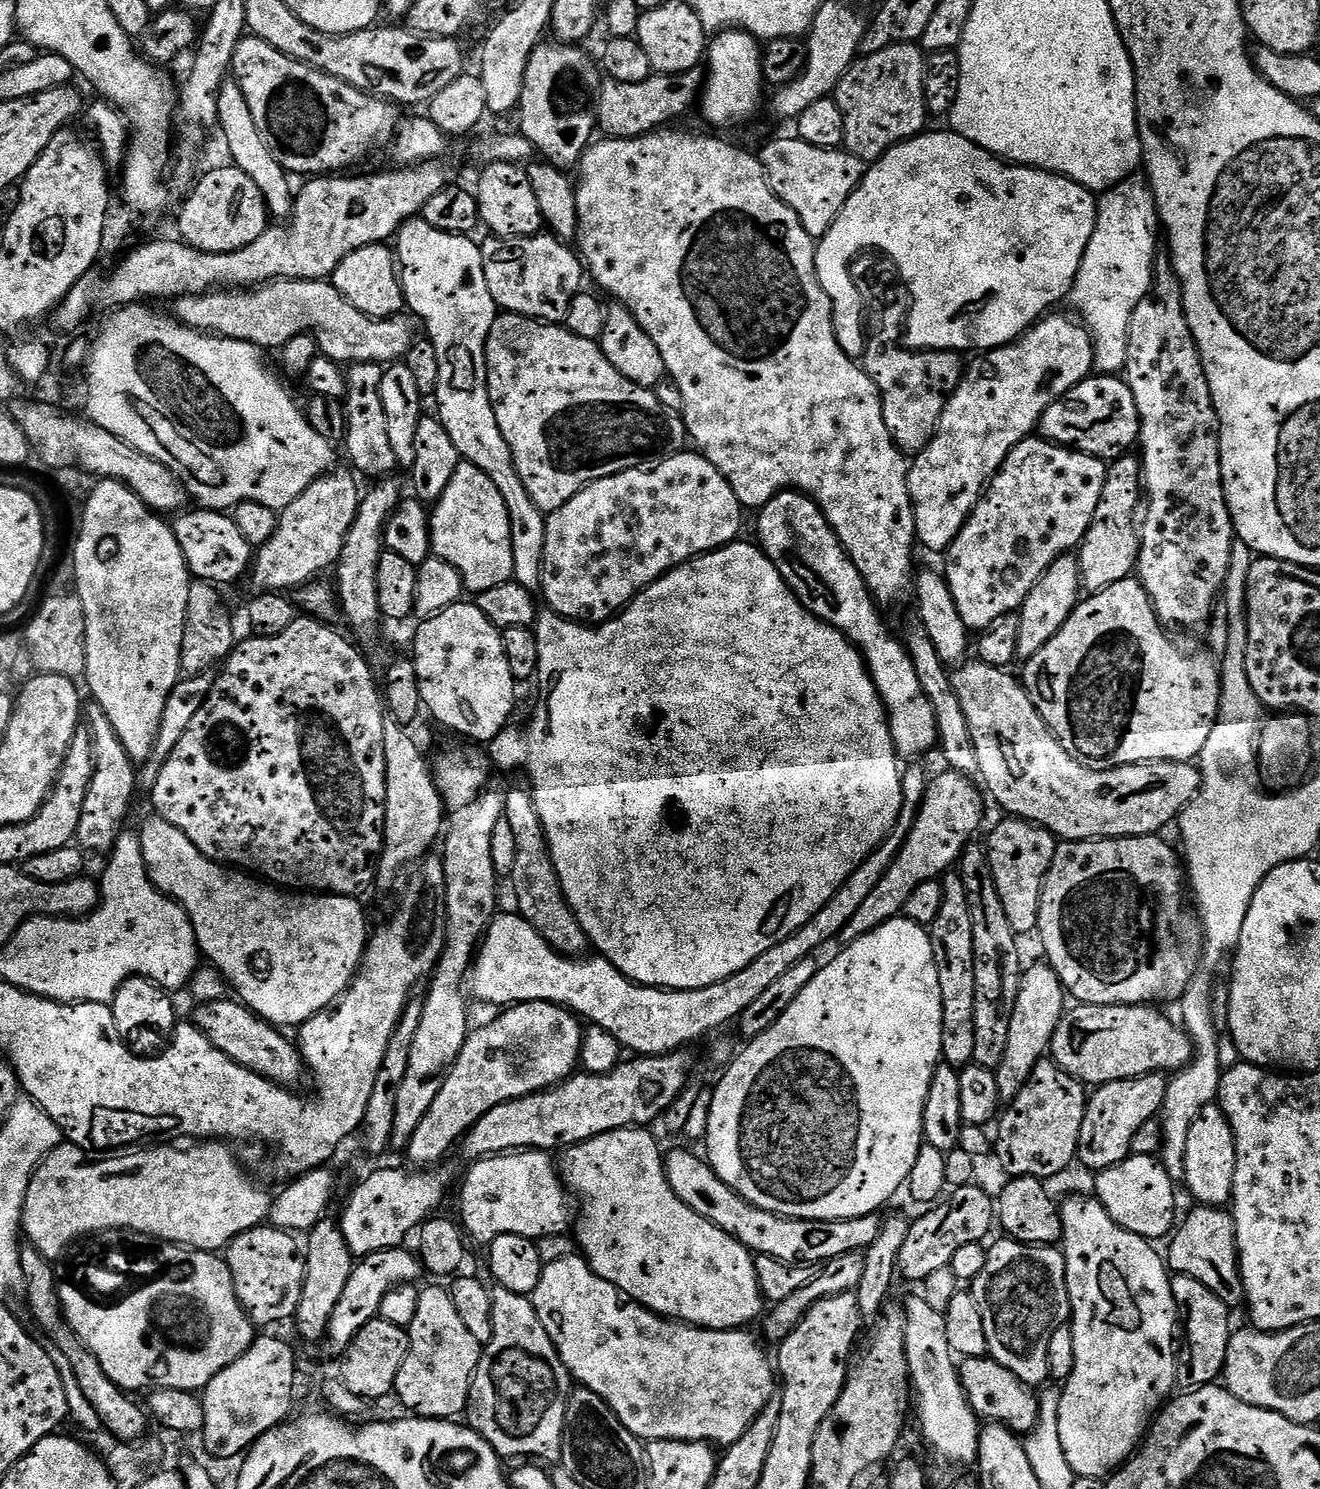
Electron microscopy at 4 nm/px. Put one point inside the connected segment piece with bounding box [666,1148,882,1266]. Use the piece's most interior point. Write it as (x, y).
(793, 1241)

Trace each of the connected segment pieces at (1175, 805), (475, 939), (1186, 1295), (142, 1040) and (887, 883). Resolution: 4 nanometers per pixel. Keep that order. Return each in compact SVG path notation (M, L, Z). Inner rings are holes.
M979 658L969 659L952 672L954 694L958 694L958 702L962 702L962 714L966 714L966 726L970 726L974 754L978 754L979 779L987 795L991 799L993 796L1008 811L1005 813L1009 817L1039 824L1061 841L1151 836L1164 830L1160 828L1166 827L1171 820L1173 823L1199 792L1202 773L1192 762L1157 760L1151 764L1101 769L1082 766L1082 762L1070 758L1068 751L1049 730L1042 714L1038 714L1023 683L1010 673Z
M485 790L466 810L460 812L443 837L442 859L446 870L446 942L436 964L436 971L427 985L428 996L424 1000L421 1025L410 1049L409 1066L406 1076L398 1090L397 1113L394 1114L391 1147L407 1149L418 1122L426 1118L426 1110L438 1098L442 1082L450 1074L462 1046L470 1031L468 1024L469 993L466 985L476 954L488 925L497 915L496 883L498 877L494 870L494 858L490 858L490 838L494 826L504 818L504 792Z
M1172 1276L1172 1293L1176 1299L1179 1319L1182 1321L1182 1351L1176 1361L1176 1382L1181 1389L1204 1388L1221 1379L1226 1350L1232 1341L1233 1313L1227 1304L1211 1292L1198 1278Z
M131 976L114 994L111 1002L114 1026L124 1045L136 1056L158 1056L172 1042L176 1033L178 1017L176 1004L169 993L145 976Z
M944 770L937 779L935 777L928 785L924 800L916 812L914 826L902 850L886 870L882 882L870 890L866 902L858 906L854 918L846 922L839 939L844 944L849 944L862 938L862 934L870 934L870 930L882 926L886 921L897 919L904 911L906 898L914 894L916 887L922 886L922 882L943 877L951 869L948 867L951 864L953 867L964 855L965 848L973 843L975 836L972 835L979 830L980 823L984 820L984 800L986 801L986 796L981 785L971 775Z

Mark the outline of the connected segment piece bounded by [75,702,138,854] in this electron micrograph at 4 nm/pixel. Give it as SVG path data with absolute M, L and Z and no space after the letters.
M94 702L87 705L86 724L92 734L94 778L90 778L90 794L86 794L82 818L78 818L75 843L85 853L108 854L116 847L120 833L125 831L124 819L132 808L132 799L138 793L138 768L133 764L130 754L126 754L126 746L118 742L118 734L114 734L110 718L106 718L104 711Z

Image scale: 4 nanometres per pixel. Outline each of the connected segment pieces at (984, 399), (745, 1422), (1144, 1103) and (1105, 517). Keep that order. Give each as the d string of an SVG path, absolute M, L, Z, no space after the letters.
M1048 314L1039 322L1032 325L1022 337L1022 342L1013 342L1004 345L1003 348L993 348L992 351L986 352L975 357L976 360L967 365L964 369L964 377L961 378L959 386L956 387L952 397L946 402L946 410L942 410L942 418L936 427L934 438L921 450L915 453L914 459L911 461L908 470L908 489L910 490L910 498L912 499L912 509L916 515L916 538L922 545L925 544L932 552L947 553L948 548L954 542L954 538L958 538L958 534L962 530L964 523L970 518L970 514L976 508L976 503L980 501L987 487L991 484L992 479L996 476L996 471L1000 469L1006 462L1006 458L1010 454L1010 450L1014 450L1014 446L1018 446L1022 441L1029 439L1037 431L1042 414L1049 408L1055 400L1061 400L1066 393L1074 386L1078 386L1083 380L1087 380L1093 375L1096 355L1094 354L1094 346L1092 345L1092 336L1084 327L1079 319L1068 316L1052 316L1056 314Z
M575 1254L545 1264L542 1278L538 1278L538 1286L533 1290L530 1299L542 1326L546 1326L546 1334L550 1338L550 1342L554 1342L562 1362L568 1368L568 1375L579 1387L594 1390L594 1394L598 1394L598 1398L606 1401L610 1410L614 1410L614 1414L618 1414L622 1426L626 1426L626 1430L630 1430L630 1434L634 1434L642 1441L689 1440L690 1442L698 1442L702 1440L711 1442L716 1446L727 1446L738 1442L740 1438L745 1436L752 1423L762 1414L764 1407L774 1399L775 1392L772 1391L775 1388L777 1391L778 1376L774 1371L773 1361L772 1364L768 1361L763 1346L748 1333L748 1330L719 1332L713 1328L697 1328L678 1320L669 1320L667 1316L659 1316L657 1312L643 1308L641 1304L629 1302L614 1285L598 1278L598 1274L594 1274L594 1270L583 1255Z
M1160 1074L1135 1076L1099 1085L1091 1093L1088 1109L1082 1118L1082 1134L1078 1138L1076 1151L1079 1163L1084 1163L1092 1174L1099 1174L1128 1159L1132 1155L1134 1134L1159 1117L1167 1089L1168 1080Z
M1132 454L1120 456L1108 464L1106 486L1102 486L1098 510L1094 510L1094 518L1078 549L1080 586L1085 593L1106 590L1106 586L1129 579L1136 571L1140 557L1138 513L1142 508L1142 464L1134 457Z

